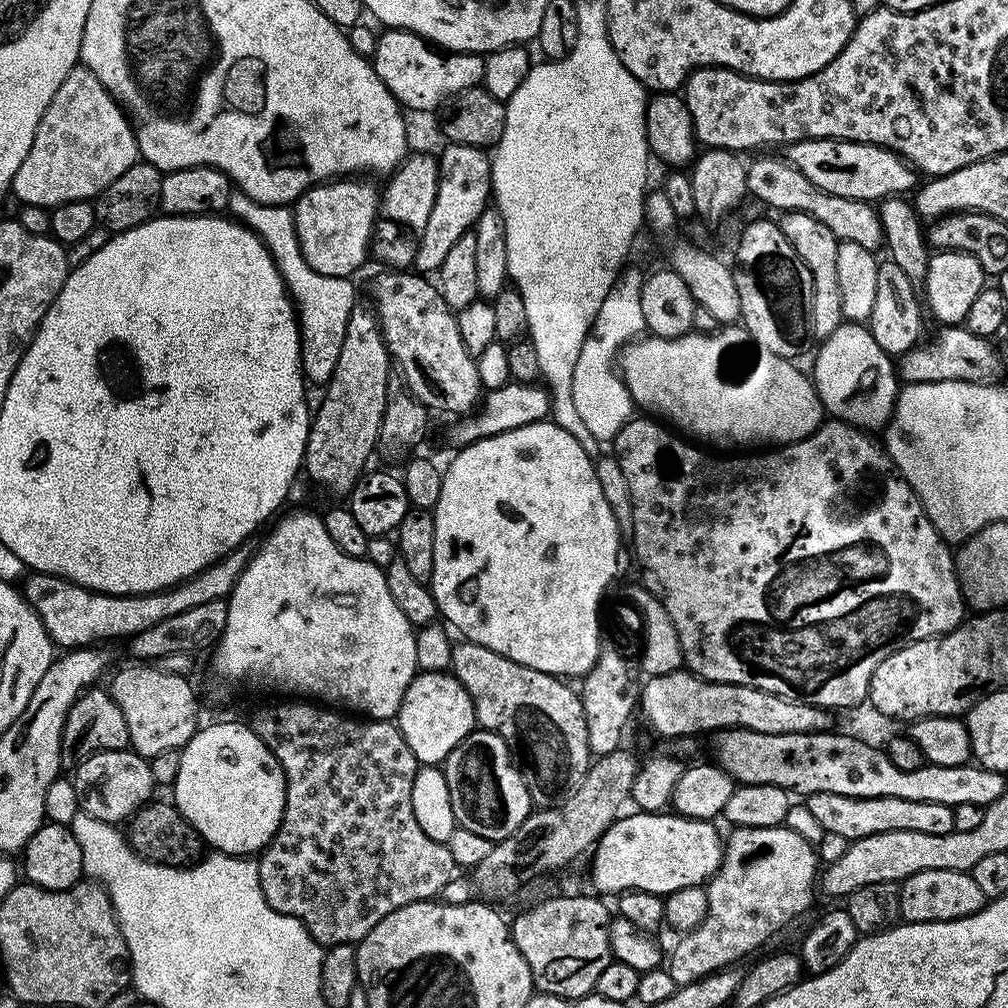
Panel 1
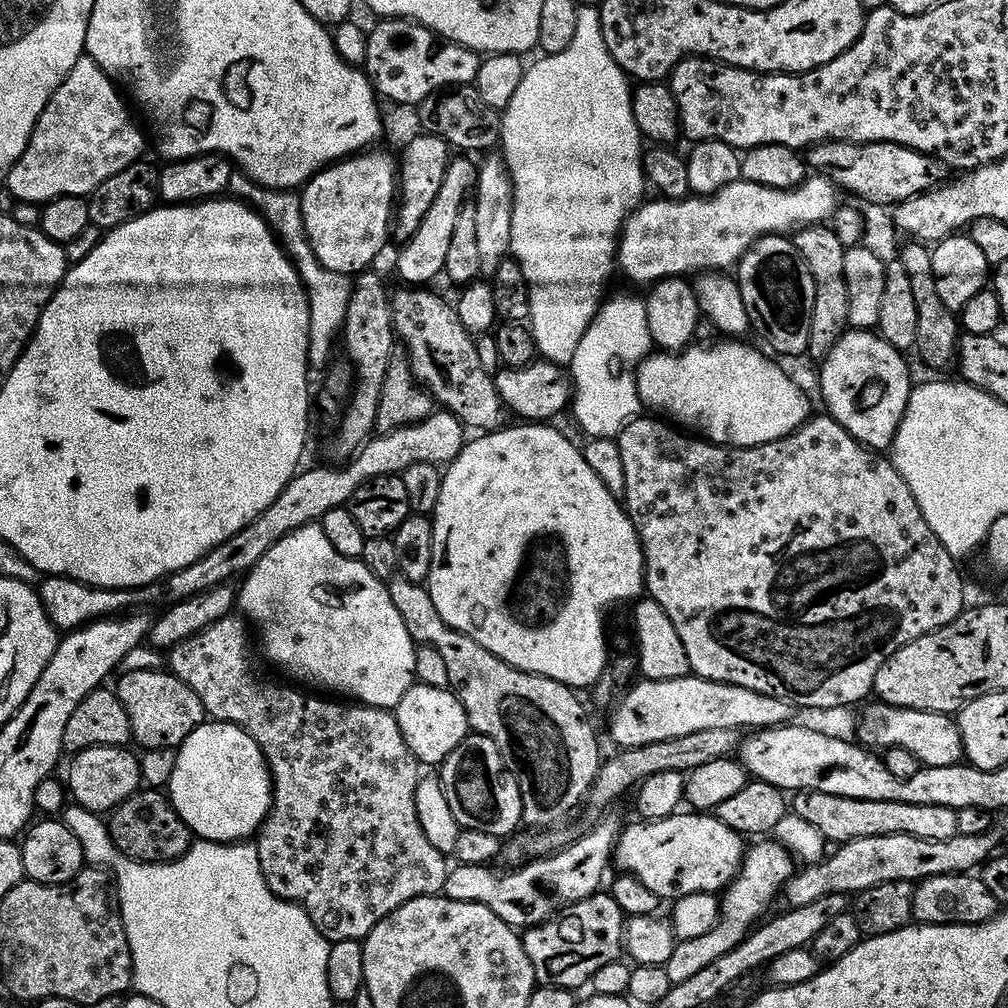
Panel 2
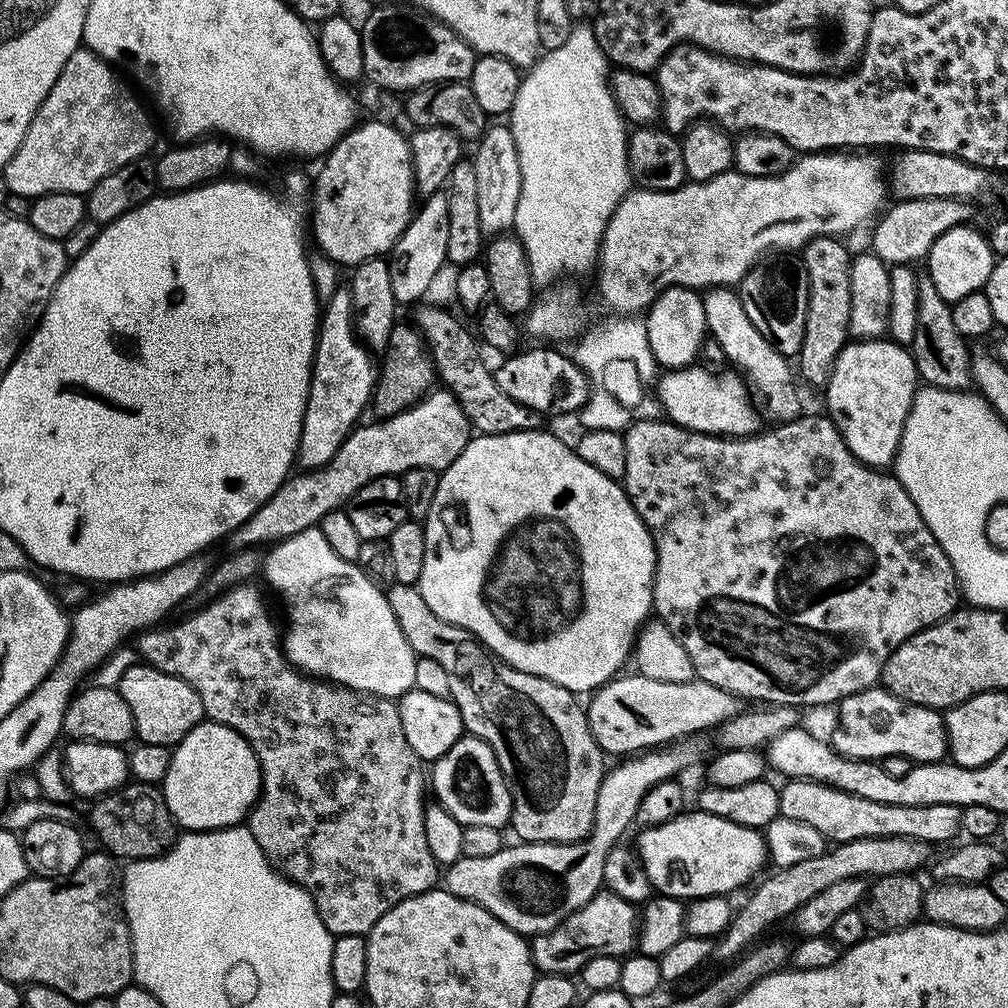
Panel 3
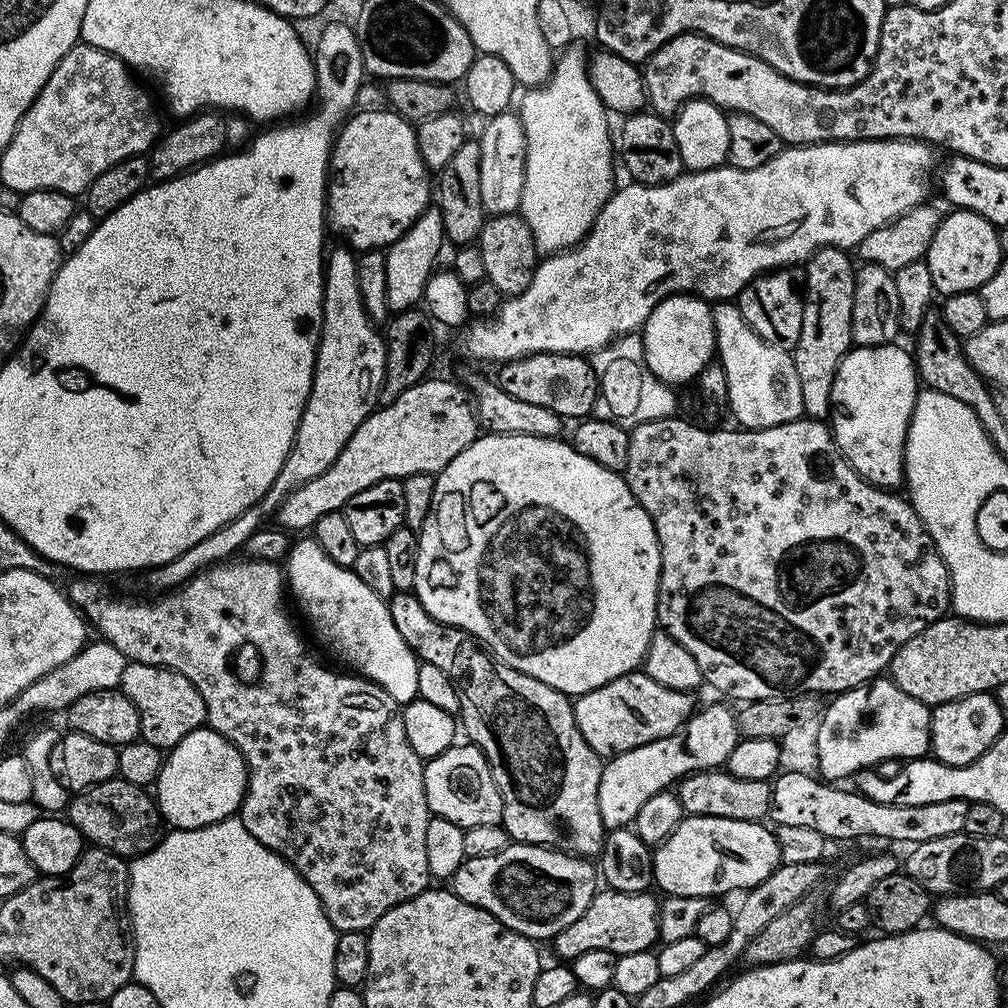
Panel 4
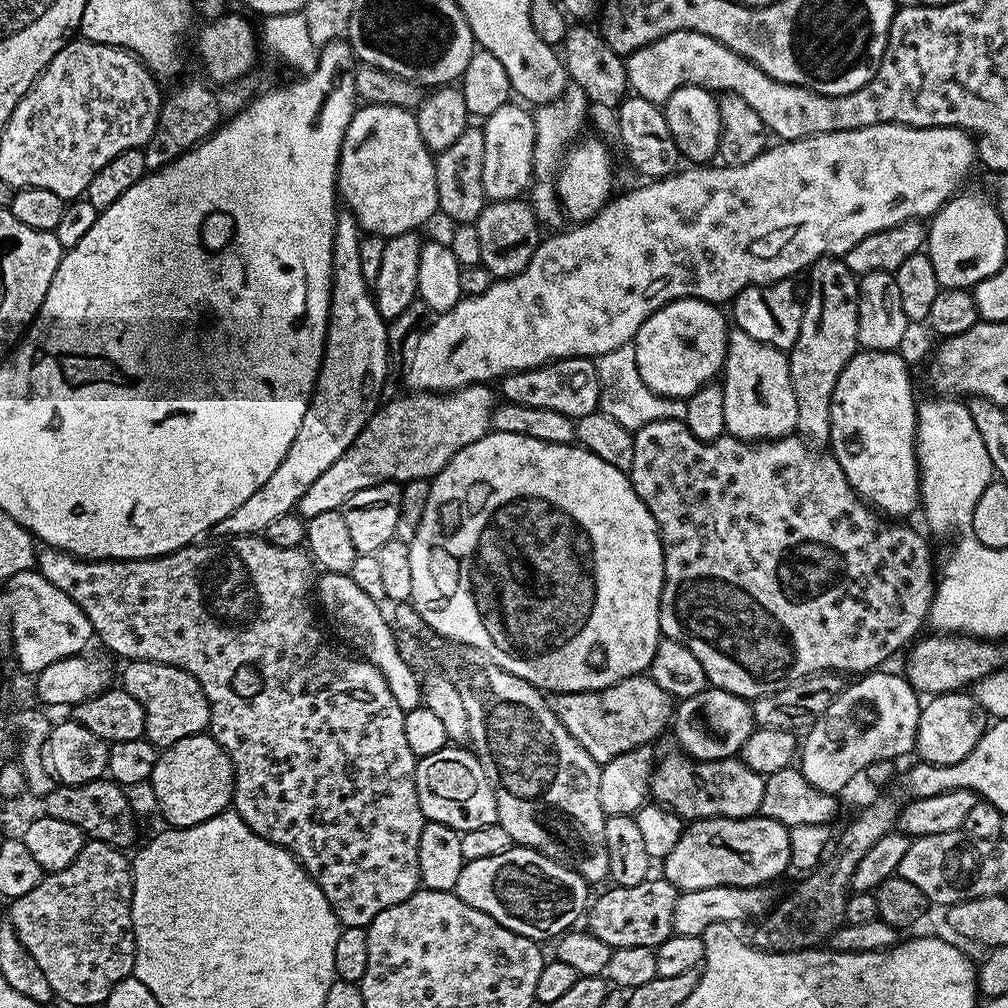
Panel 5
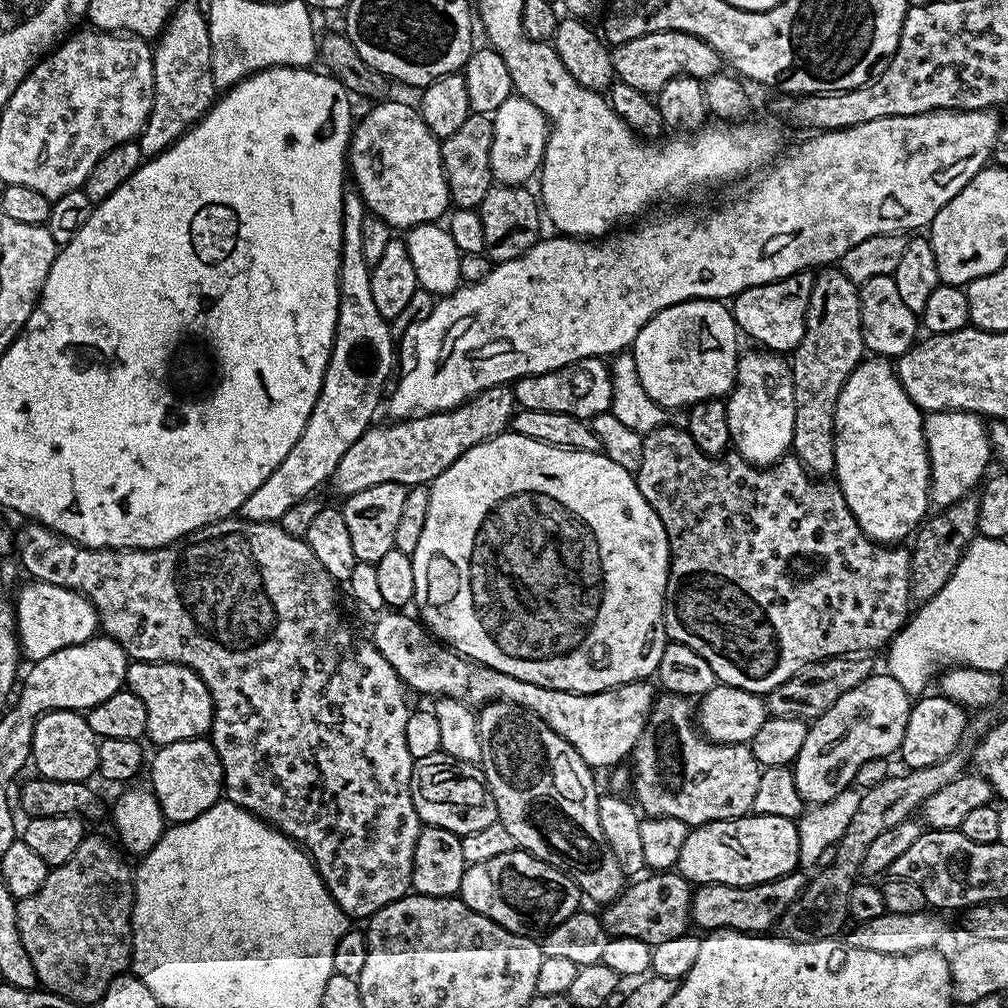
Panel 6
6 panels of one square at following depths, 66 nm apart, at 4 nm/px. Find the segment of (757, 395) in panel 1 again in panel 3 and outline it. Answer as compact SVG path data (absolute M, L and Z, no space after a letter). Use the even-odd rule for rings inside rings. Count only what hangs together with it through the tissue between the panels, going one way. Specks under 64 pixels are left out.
M696 367L674 368L665 371L664 377L659 377L660 385L654 388L654 392L663 415L681 428L704 432L707 436L739 438L753 435L761 427L761 413L752 409L753 397L747 383L732 370L720 372L715 376L708 368Z

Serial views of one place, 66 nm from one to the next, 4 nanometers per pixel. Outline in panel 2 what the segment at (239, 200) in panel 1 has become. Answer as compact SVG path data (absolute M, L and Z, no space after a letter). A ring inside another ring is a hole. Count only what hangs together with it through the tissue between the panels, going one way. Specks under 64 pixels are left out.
M233 171L228 183L227 195L249 204L264 219L280 242L280 247L292 260L310 306L310 334L308 335L308 362L313 369L323 369L333 359L332 347L337 347L338 333L346 318L346 302L350 302L353 277L347 272L326 270L322 262L310 250L310 238L306 238L306 222L302 222L302 206L295 191L283 188L267 188L244 172ZM329 359L329 360L328 360ZM328 360L328 361L327 361ZM325 363L325 364L324 364ZM324 364L324 365L323 365Z

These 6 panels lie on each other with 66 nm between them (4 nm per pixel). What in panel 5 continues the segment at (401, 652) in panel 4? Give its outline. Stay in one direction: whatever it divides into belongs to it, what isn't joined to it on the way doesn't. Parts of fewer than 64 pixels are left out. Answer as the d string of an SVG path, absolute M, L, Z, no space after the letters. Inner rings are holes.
M324 572L321 577L321 580L319 577L314 584L314 596L319 607L321 604L326 615L333 616L342 627L349 628L350 631L360 635L360 644L364 647L363 655L380 671L382 678L386 678L386 682L390 686L390 694L394 694L398 706L402 706L405 713L421 707L421 677L419 675L416 677L412 673L408 666L409 661L401 654L397 633L394 631L389 617L387 620L380 613L381 605L367 597L358 586L354 586L351 575L343 576L333 572Z

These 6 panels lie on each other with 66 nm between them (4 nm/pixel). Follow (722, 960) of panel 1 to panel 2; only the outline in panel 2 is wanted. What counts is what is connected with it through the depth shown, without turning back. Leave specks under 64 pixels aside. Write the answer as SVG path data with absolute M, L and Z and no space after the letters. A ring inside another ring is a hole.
M760 838L749 843L735 878L728 883L720 896L720 919L716 921L716 927L706 934L695 936L693 940L682 940L677 943L670 958L662 966L666 970L666 978L670 978L672 984L683 982L697 970L710 966L710 962L726 954L726 950L734 950L734 946L738 946L747 938L761 917L769 911L767 908L778 900L778 893L792 877L794 871L792 863L794 863L792 853L775 839Z

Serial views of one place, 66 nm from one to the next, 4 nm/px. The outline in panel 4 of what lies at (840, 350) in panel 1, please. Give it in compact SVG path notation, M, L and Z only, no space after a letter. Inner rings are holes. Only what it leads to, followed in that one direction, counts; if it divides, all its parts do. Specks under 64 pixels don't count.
M899 343L879 344L861 348L853 346L842 358L834 374L830 390L830 427L836 440L836 448L847 464L864 480L869 480L876 488L896 490L904 484L904 443L908 437L908 427L912 421L912 411L916 405L918 377L913 353L899 348Z

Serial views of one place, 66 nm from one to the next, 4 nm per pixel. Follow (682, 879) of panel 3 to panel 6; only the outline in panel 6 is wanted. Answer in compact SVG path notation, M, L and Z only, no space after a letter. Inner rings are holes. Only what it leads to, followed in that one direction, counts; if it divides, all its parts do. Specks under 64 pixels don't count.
M749 814L740 816L737 820L701 824L693 827L686 842L682 842L682 854L678 854L675 871L685 876L693 886L754 886L770 882L801 867L798 834L796 820L777 816Z

